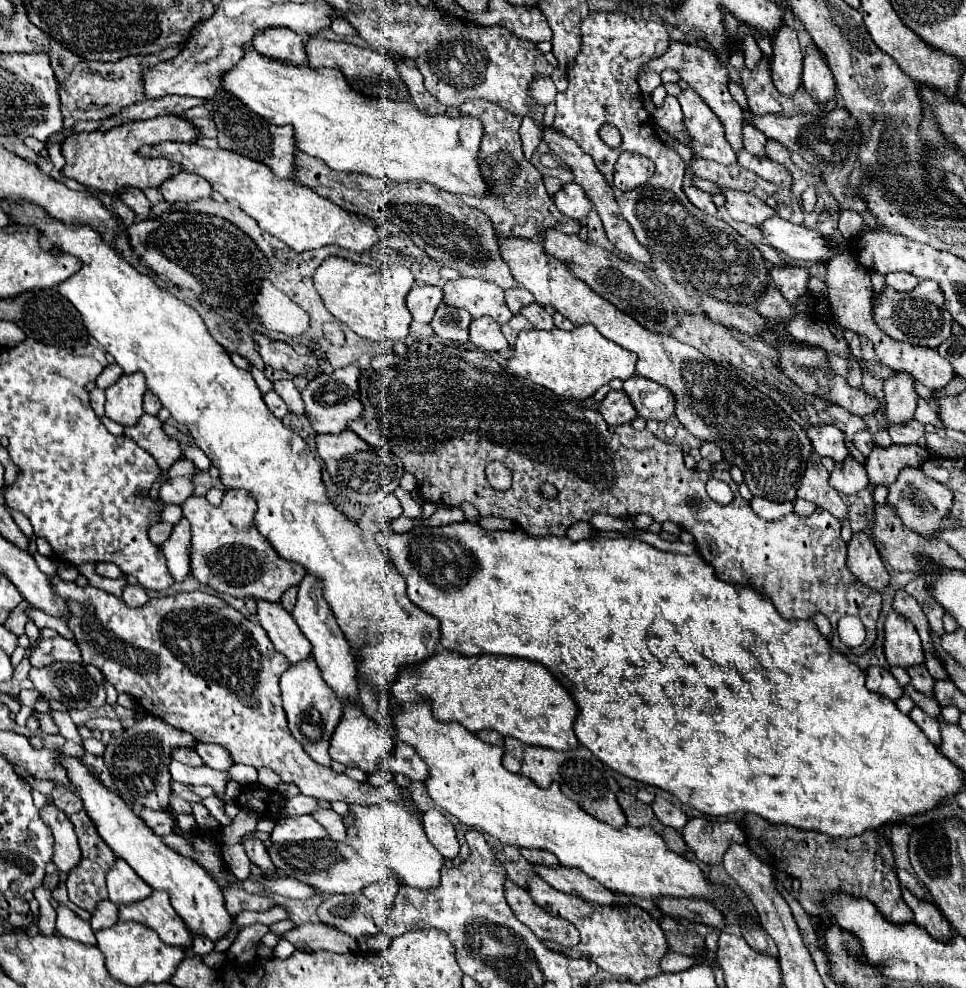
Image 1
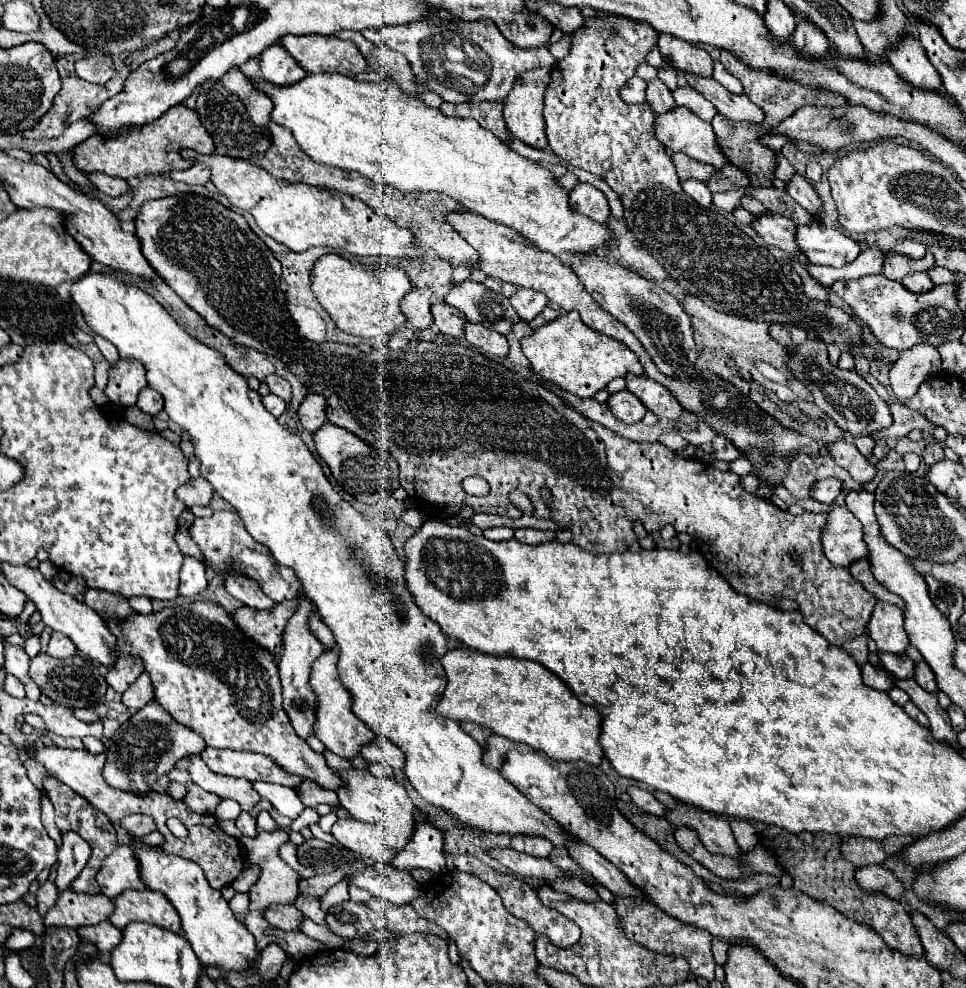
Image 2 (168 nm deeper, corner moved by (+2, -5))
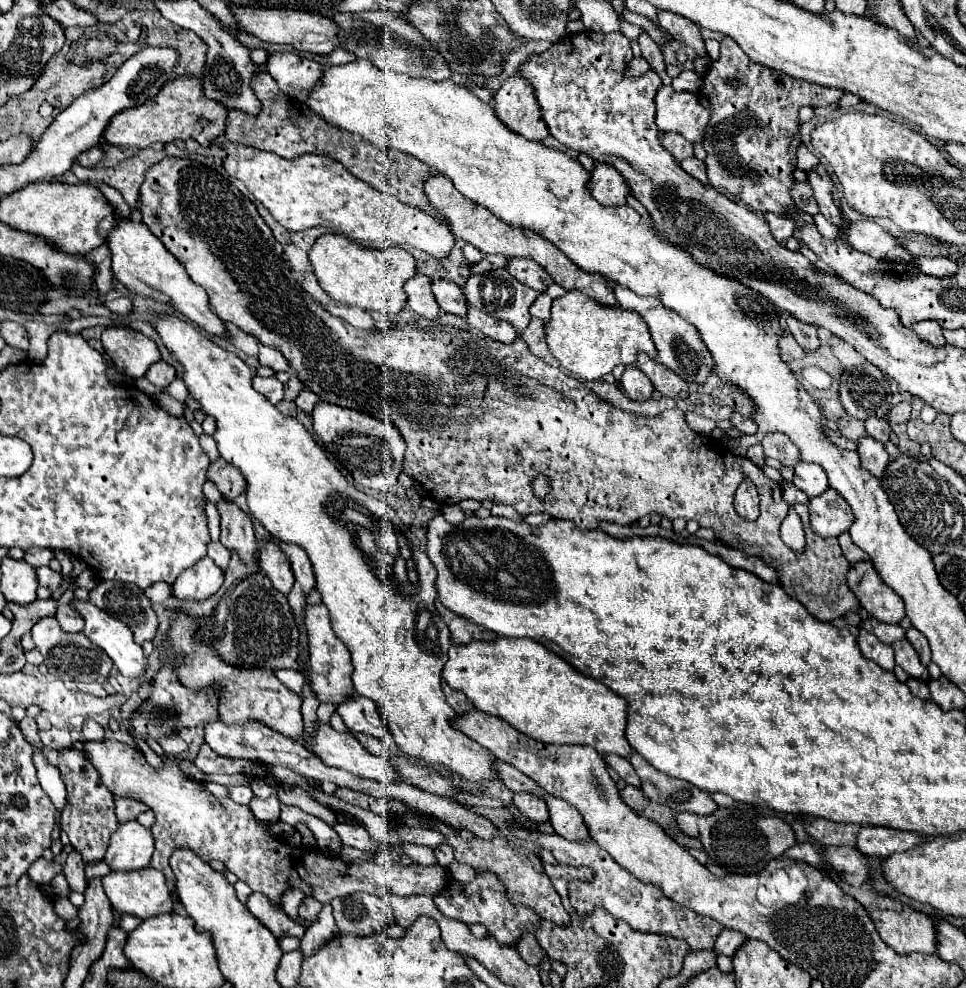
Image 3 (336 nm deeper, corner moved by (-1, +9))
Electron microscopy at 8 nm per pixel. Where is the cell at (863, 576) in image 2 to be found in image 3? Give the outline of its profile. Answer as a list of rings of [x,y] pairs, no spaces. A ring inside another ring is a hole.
[[[849,533],[839,535],[839,545],[841,545],[843,555],[847,557],[847,561],[849,561],[851,565],[855,565],[857,561],[869,561],[869,559],[867,559],[867,553],[863,553],[863,551],[861,551],[853,541],[851,541]]]

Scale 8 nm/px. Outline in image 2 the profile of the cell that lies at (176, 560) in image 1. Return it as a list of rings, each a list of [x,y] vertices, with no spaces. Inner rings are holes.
[[[186,557],[184,567],[180,571],[180,595],[194,597],[198,593],[204,593],[206,589],[208,589],[206,567],[198,559]]]

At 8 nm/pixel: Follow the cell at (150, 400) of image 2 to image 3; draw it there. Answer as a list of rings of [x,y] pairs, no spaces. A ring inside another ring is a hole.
[[[159,361],[157,365],[151,365],[149,369],[147,369],[147,373],[145,373],[145,379],[149,379],[155,387],[159,387],[159,389],[165,389],[165,387],[169,387],[169,383],[175,379],[177,375],[175,375],[175,369],[169,365],[169,363],[165,363],[165,361]]]

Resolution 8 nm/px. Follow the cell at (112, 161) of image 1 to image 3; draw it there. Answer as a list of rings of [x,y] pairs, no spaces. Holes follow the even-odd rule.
[[[177,77],[159,91],[159,97],[147,101],[139,109],[129,109],[113,117],[103,133],[103,139],[121,149],[145,149],[151,145],[169,145],[195,139],[199,145],[209,145],[225,133],[227,111],[215,101],[207,101],[201,91],[201,77]]]

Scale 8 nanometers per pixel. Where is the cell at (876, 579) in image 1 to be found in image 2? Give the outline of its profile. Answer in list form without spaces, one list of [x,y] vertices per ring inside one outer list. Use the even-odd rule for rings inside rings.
[[[830,505],[828,527],[824,527],[824,535],[820,537],[820,541],[824,547],[824,555],[834,565],[848,567],[854,559],[862,559],[866,555],[862,523],[846,507]]]

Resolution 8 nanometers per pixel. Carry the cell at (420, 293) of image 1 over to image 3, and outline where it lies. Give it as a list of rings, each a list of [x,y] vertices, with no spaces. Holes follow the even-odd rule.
[[[417,273],[415,277],[411,277],[405,283],[405,293],[409,297],[409,301],[407,301],[409,307],[417,315],[421,315],[425,319],[437,319],[441,315],[441,309],[437,307],[433,291],[431,291],[431,279],[427,275]]]

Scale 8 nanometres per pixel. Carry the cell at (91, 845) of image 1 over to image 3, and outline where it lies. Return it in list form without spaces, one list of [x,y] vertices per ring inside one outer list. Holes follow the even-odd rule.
[[[45,749],[45,757],[61,771],[61,779],[67,787],[67,805],[61,813],[61,825],[69,835],[71,845],[81,853],[83,863],[93,865],[103,859],[103,853],[109,845],[109,837],[119,827],[113,797],[107,789],[103,789],[103,785],[99,785],[99,777],[95,777],[91,765],[87,765],[87,761],[83,761],[83,757],[75,753],[75,749]]]

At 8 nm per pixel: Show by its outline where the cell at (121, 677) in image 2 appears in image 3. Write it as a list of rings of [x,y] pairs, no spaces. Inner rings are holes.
[[[99,581],[97,587],[89,591],[89,601],[123,621],[133,631],[137,645],[155,639],[159,621],[151,601],[137,585],[123,585],[123,581]]]

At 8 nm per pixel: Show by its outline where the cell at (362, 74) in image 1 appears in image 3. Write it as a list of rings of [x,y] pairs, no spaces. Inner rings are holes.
[[[231,9],[235,13],[235,19],[255,37],[267,43],[281,43],[287,45],[293,51],[299,53],[311,53],[311,55],[329,55],[335,47],[341,45],[339,39],[339,25],[327,17],[307,13],[307,11],[267,11],[267,9]]]

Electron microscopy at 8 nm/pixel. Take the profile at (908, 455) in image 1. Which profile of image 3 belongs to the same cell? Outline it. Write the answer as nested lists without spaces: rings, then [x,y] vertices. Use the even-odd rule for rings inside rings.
[[[901,401],[897,403],[891,411],[889,411],[889,417],[887,417],[887,423],[889,425],[901,425],[901,423],[907,423],[909,421],[909,413],[911,413],[911,405],[907,401]]]

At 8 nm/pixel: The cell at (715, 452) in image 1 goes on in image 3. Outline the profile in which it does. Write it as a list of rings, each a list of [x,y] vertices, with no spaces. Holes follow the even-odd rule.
[[[733,413],[731,415],[731,425],[733,425],[733,429],[737,429],[743,435],[753,435],[757,431],[757,423],[751,421],[751,419],[741,417],[739,413]]]

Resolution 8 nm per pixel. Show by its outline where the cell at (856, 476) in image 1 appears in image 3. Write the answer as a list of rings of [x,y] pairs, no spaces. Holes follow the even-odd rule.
[[[799,463],[795,467],[793,485],[805,491],[809,497],[817,497],[829,489],[827,473],[821,469],[821,465],[815,463]]]

